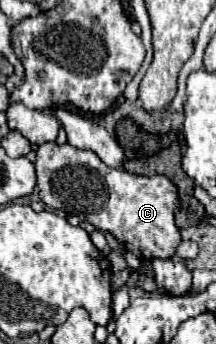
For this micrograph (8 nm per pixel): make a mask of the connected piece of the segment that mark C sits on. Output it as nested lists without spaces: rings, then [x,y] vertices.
[[[44,143],[36,151],[36,173],[38,173],[38,191],[40,199],[46,203],[46,207],[64,211],[70,215],[80,217],[80,221],[92,223],[96,229],[102,229],[104,233],[112,233],[126,251],[134,253],[140,259],[170,259],[176,253],[180,239],[180,229],[174,223],[174,215],[180,211],[180,199],[176,185],[164,177],[140,177],[132,175],[124,169],[112,169],[94,151],[80,151],[72,145],[58,145],[58,143]]]

